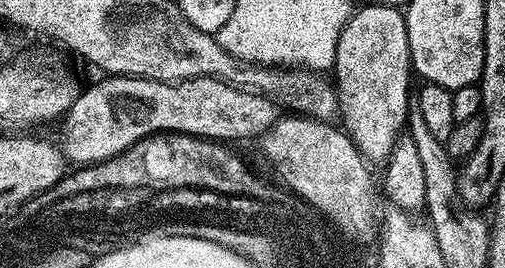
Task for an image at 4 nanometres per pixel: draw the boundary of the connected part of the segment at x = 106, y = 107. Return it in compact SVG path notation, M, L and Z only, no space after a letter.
M105 76L102 82L79 93L60 119L61 131L56 141L62 159L74 167L89 166L92 162L102 162L143 140L152 134L172 132L174 134L194 134L200 138L233 140L229 138L253 138L265 133L275 121L275 103L251 92L229 86L214 78L192 78L182 82L156 82L150 78L130 78L128 76Z

